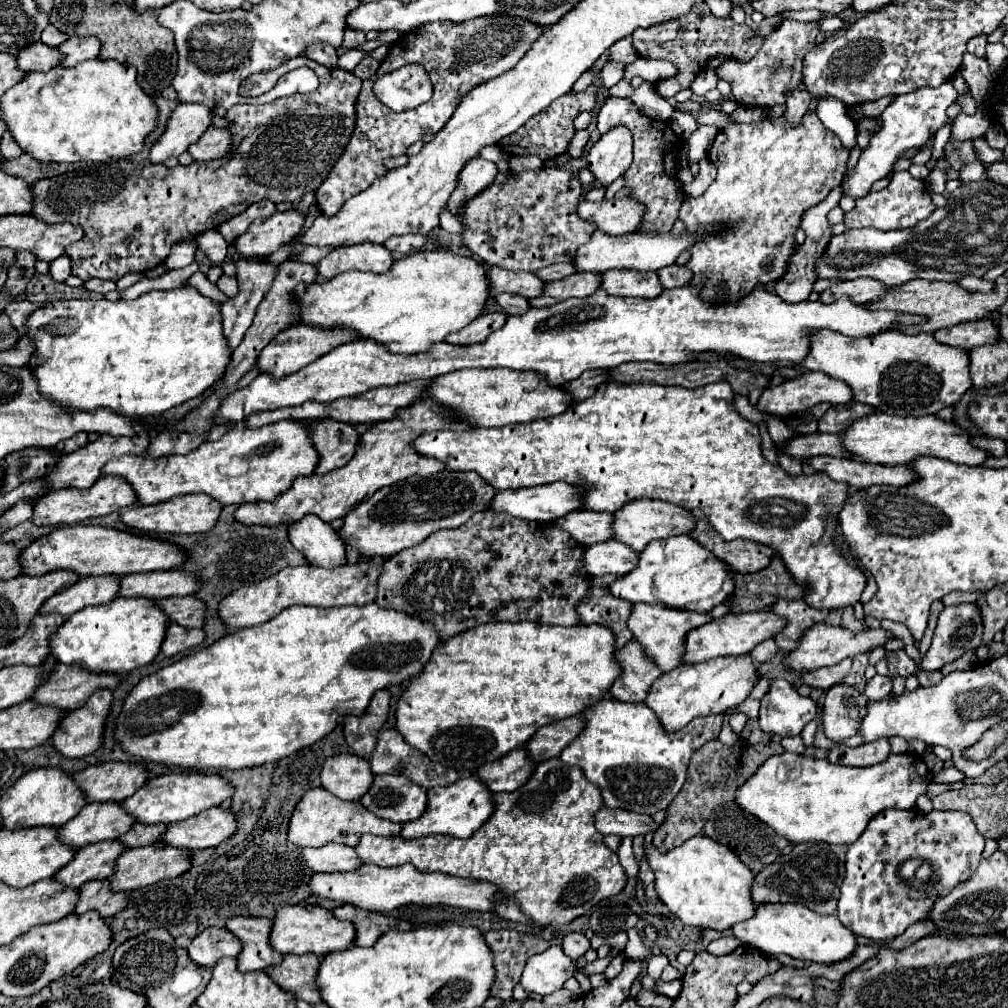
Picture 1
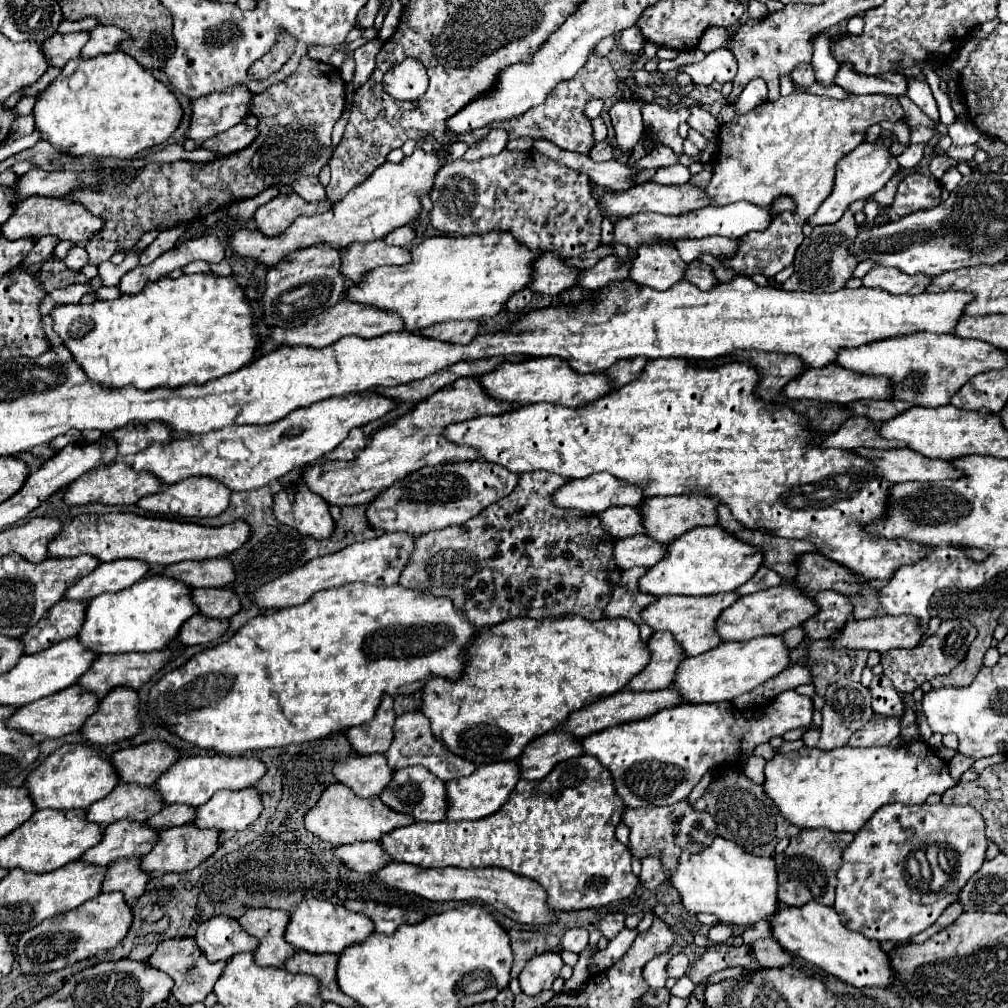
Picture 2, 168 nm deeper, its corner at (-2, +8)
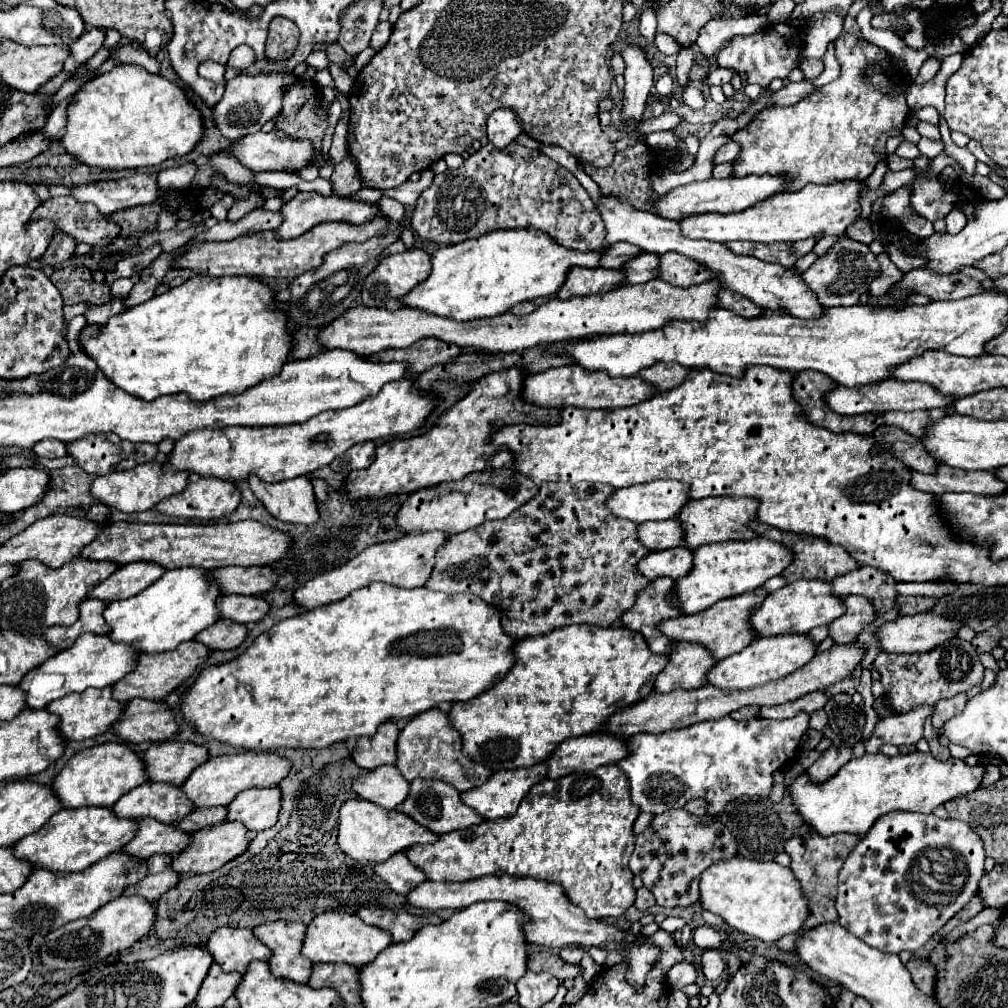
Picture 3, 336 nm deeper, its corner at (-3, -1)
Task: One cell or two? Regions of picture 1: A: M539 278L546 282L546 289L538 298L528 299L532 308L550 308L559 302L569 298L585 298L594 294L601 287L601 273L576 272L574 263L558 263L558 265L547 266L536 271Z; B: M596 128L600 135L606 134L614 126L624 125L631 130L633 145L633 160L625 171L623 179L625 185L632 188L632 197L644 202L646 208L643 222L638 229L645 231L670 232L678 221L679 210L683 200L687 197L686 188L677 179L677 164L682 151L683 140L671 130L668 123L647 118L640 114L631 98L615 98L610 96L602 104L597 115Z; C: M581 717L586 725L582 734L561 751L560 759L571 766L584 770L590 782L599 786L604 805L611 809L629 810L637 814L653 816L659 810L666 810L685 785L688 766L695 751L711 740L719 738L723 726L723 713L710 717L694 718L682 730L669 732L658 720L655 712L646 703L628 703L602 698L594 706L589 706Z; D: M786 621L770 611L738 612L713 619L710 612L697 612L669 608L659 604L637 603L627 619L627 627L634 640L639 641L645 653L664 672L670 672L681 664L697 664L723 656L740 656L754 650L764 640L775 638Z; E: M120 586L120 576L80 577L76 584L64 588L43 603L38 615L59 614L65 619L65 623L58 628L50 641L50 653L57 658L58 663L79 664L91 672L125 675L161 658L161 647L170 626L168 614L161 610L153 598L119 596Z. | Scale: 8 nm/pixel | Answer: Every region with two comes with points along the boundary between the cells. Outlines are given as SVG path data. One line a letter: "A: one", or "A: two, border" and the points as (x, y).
A: two, border (575, 271), (560, 279), (546, 283)
B: one
C: one
D: two, border (714, 619), (694, 627), (686, 635), (684, 653), (682, 655), (684, 662)
E: two, border (118, 595), (106, 603), (85, 606), (65, 619)

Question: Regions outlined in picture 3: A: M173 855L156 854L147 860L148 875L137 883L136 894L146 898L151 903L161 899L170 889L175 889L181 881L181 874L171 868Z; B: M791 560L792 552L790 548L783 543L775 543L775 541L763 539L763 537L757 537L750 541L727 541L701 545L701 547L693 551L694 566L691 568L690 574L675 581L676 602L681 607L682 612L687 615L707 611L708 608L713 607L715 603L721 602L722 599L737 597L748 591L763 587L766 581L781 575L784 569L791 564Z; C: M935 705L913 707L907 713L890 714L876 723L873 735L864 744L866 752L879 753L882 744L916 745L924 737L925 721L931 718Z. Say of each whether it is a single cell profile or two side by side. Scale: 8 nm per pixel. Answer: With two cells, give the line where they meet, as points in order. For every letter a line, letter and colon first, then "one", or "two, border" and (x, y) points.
A: one
B: one
C: one

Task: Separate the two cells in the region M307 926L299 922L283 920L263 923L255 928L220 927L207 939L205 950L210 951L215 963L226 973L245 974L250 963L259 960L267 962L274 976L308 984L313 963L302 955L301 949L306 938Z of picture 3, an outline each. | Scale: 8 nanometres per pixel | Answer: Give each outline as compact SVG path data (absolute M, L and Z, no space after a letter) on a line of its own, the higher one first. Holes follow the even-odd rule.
M278 920L263 923L253 930L258 940L273 952L267 963L274 976L308 984L313 963L301 953L306 938L305 924Z
M220 927L207 939L205 950L210 951L215 963L226 973L239 972L245 974L250 963L259 960L268 962L273 952L258 940L253 928Z

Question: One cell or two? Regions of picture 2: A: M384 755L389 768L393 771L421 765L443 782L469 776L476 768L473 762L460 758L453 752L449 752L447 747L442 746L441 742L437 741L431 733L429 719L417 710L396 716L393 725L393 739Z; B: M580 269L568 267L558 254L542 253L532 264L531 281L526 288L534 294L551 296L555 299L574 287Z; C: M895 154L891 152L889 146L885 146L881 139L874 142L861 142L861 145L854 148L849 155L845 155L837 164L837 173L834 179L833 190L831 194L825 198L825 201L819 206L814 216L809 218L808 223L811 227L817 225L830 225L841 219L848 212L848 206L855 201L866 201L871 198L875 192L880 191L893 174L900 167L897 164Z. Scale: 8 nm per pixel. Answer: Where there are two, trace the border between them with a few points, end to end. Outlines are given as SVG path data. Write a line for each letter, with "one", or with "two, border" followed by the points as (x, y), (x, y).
A: one
B: one
C: one

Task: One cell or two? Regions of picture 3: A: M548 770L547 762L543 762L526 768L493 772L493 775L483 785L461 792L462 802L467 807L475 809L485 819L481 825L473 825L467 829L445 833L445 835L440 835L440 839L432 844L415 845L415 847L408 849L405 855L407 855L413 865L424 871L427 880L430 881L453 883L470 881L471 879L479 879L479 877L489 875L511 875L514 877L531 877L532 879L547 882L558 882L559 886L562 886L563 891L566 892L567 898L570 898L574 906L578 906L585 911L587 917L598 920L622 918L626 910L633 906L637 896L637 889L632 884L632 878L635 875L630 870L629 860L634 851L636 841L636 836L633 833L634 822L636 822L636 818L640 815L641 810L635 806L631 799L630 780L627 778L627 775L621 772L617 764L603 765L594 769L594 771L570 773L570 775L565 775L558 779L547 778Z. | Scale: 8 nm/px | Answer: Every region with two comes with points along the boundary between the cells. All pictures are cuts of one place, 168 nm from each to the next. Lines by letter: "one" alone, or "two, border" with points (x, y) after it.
A: two, border (546, 778), (544, 777), (536, 782), (529, 789), (513, 814), (502, 818), (485, 820)

